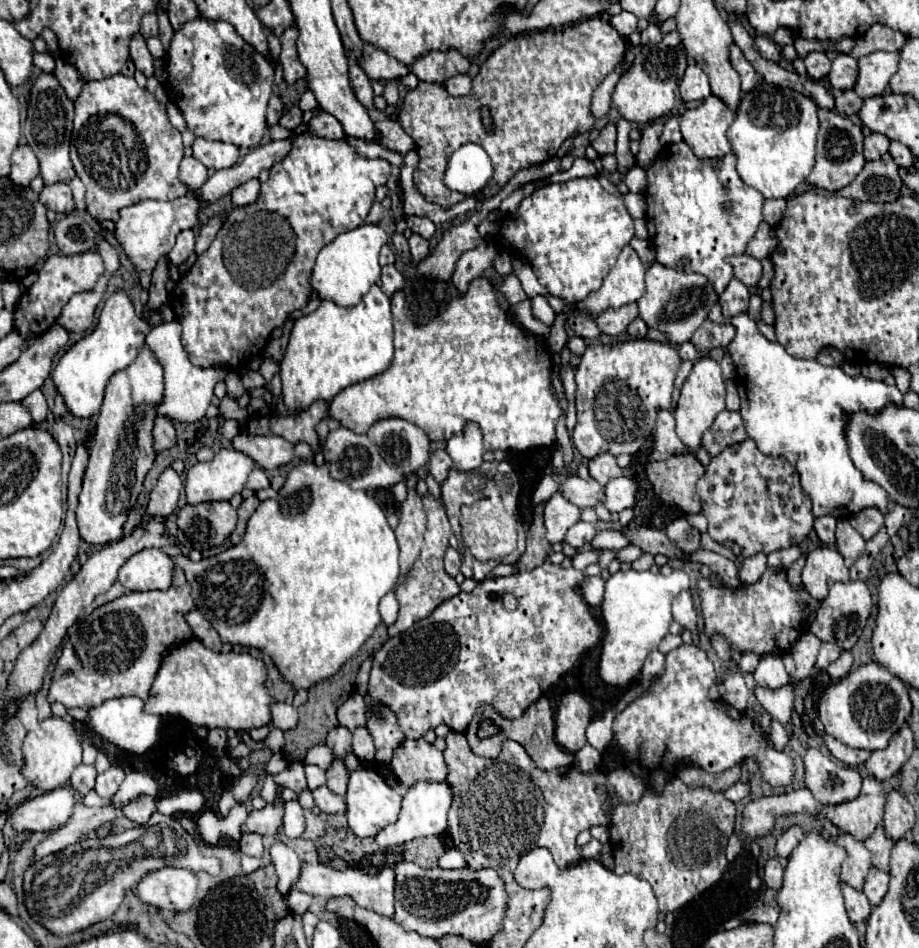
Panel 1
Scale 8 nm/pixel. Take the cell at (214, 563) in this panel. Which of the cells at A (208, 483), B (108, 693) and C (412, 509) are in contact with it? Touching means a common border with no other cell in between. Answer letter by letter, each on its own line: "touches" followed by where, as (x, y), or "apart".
A: apart
B: touches (188, 583)
C: touches (399, 553)

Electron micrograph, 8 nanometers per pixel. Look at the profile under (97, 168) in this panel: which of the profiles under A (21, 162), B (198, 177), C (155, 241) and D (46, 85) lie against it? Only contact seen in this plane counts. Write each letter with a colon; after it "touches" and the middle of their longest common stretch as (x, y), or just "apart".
A: apart
B: touches (180, 176)
C: touches (152, 199)
D: touches (70, 140)

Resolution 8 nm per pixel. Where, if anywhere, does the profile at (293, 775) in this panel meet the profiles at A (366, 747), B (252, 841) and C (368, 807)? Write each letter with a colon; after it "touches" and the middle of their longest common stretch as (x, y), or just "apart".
A: apart
B: apart
C: apart

